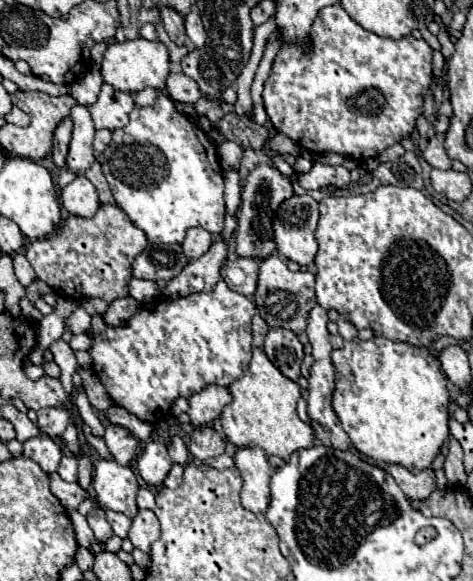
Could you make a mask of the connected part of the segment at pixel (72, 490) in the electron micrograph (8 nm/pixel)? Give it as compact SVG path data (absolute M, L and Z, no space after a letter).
M58 474L50 476L50 488L52 488L52 494L64 504L68 512L74 512L78 504L88 496L88 492L80 488L76 482L64 482Z

